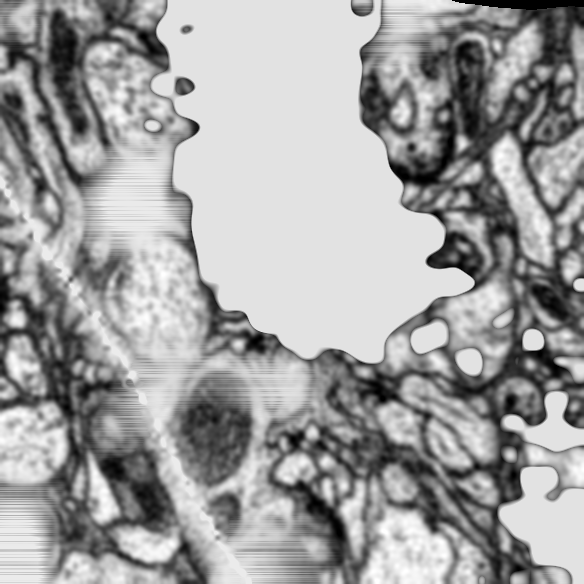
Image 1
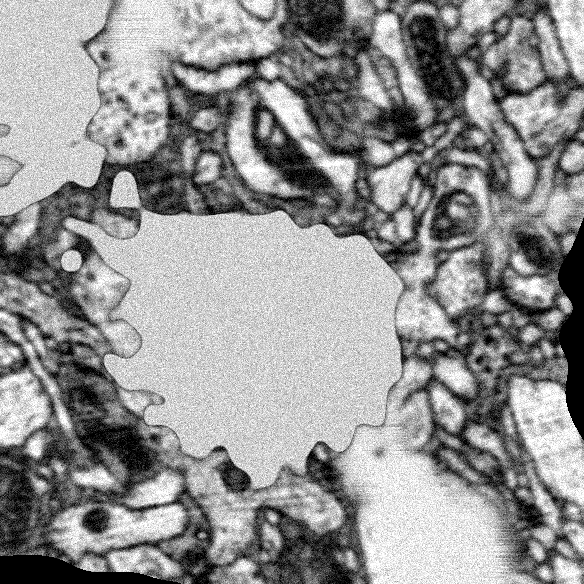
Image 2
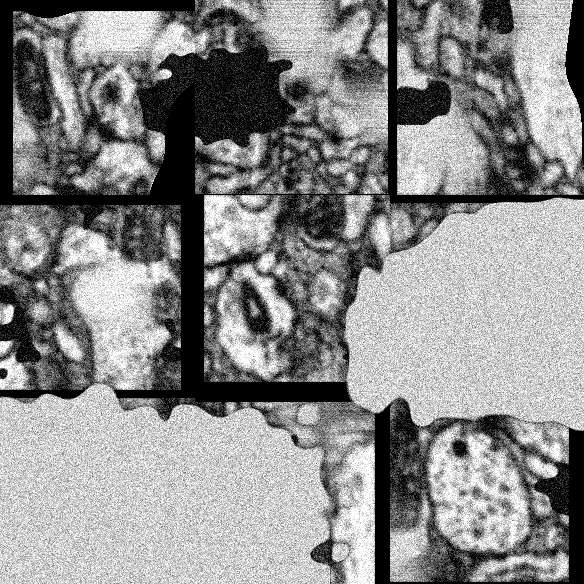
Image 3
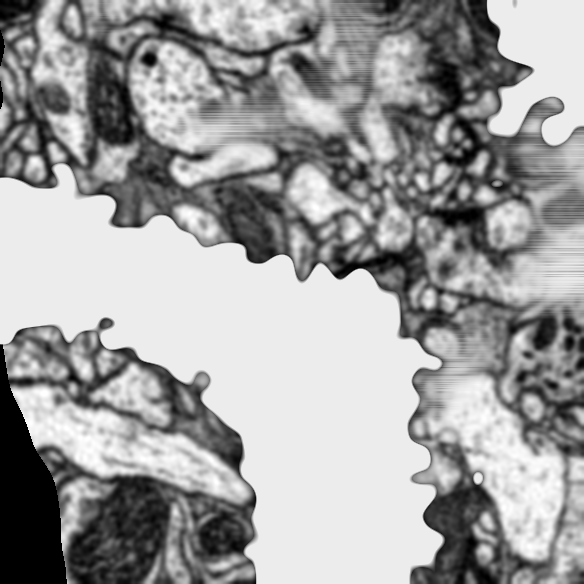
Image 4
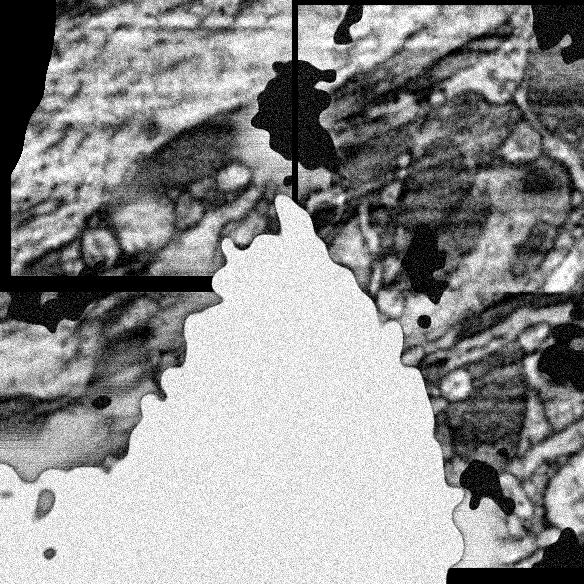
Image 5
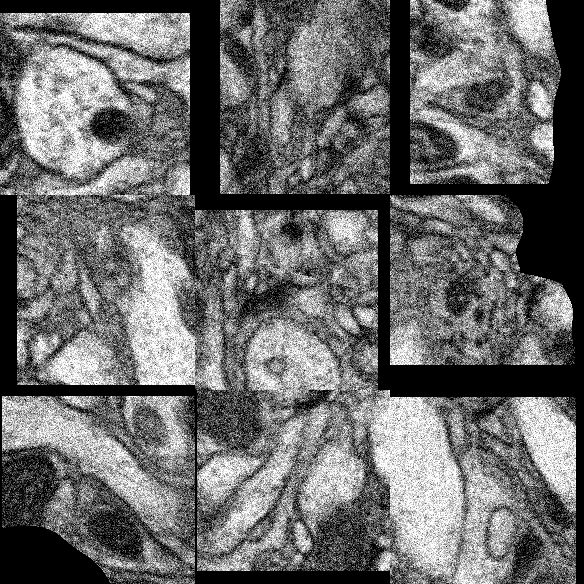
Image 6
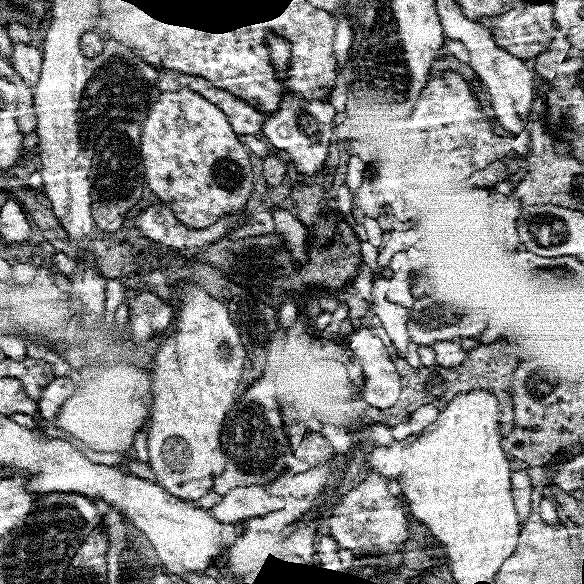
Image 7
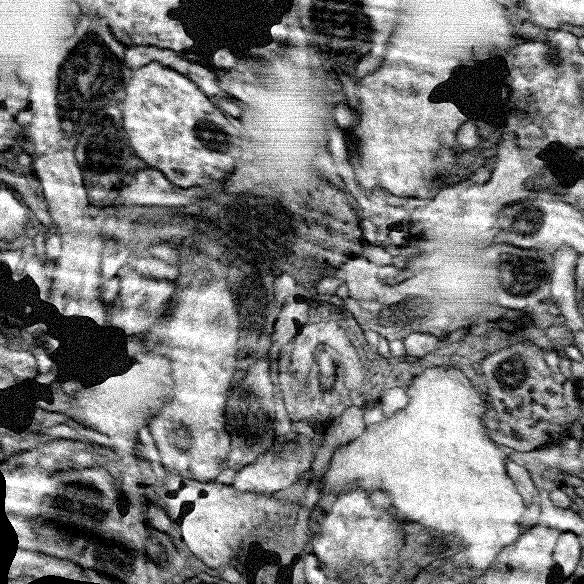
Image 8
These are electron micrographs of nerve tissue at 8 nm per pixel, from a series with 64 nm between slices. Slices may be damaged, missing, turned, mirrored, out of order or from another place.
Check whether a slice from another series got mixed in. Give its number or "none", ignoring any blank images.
5

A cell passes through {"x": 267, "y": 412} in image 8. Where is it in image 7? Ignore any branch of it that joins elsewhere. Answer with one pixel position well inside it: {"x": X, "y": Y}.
{"x": 255, "y": 443}

